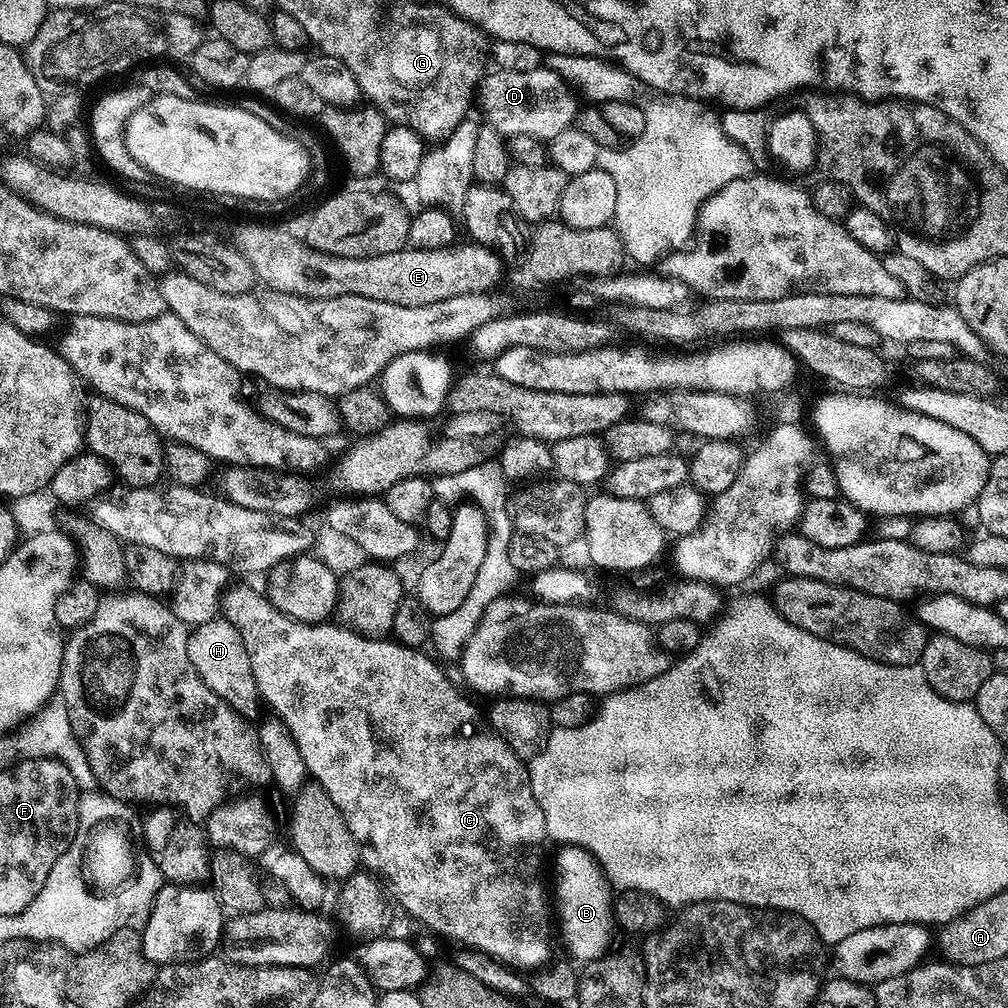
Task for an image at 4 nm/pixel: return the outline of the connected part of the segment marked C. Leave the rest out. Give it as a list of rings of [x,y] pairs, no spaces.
[[[233,583],[224,592],[222,616],[234,625],[238,634],[242,634],[242,642],[246,642],[250,670],[254,670],[261,701],[267,707],[269,704],[271,711],[282,722],[286,722],[290,734],[294,734],[294,742],[298,742],[298,754],[302,754],[308,776],[321,784],[330,798],[334,798],[334,806],[338,806],[342,818],[346,818],[346,826],[360,845],[363,867],[377,877],[385,876],[392,883],[401,906],[438,935],[458,940],[465,944],[465,949],[484,952],[516,970],[534,968],[544,963],[548,958],[550,900],[544,897],[544,876],[540,873],[544,852],[536,847],[548,836],[546,818],[534,798],[525,761],[517,752],[510,750],[508,743],[499,734],[492,731],[482,719],[482,712],[452,685],[451,678],[430,657],[423,656],[423,651],[408,648],[405,644],[397,644],[388,638],[359,636],[357,632],[336,622],[303,624],[291,620],[269,602],[263,591],[255,592],[248,584]]]

